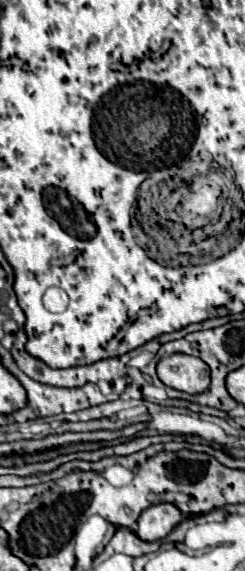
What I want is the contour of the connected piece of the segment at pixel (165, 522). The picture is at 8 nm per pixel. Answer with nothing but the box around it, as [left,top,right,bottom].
[136,504,182,542]

